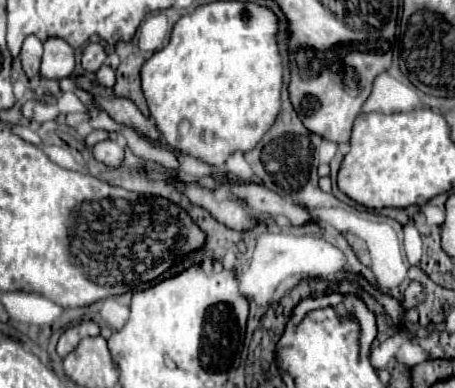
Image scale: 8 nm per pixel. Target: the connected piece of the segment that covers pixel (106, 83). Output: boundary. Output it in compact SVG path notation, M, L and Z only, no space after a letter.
M103 65L97 71L97 83L103 87L113 87L115 85L115 71L109 65Z

